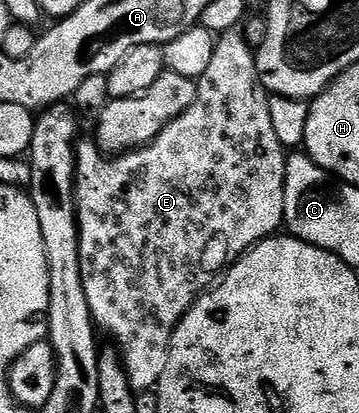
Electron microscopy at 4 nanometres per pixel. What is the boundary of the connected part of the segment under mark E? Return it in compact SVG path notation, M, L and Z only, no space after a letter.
M232 30L222 33L215 41L209 67L197 81L199 89L193 106L189 106L176 120L169 122L169 126L165 126L165 130L161 130L161 134L157 134L153 142L149 142L144 148L135 149L134 152L124 152L114 158L108 158L100 150L98 143L90 139L87 141L86 138L78 141L75 150L75 217L79 223L81 282L91 318L100 333L108 332L115 339L114 347L122 359L131 387L136 393L150 392L158 385L161 374L165 374L165 362L169 358L175 328L183 321L185 313L195 305L195 301L204 292L214 288L227 269L237 263L253 245L276 235L284 227L285 166L288 153L283 144L277 142L277 133L273 130L273 121L269 115L269 93L263 87L255 58L256 53L247 43L242 31Z

